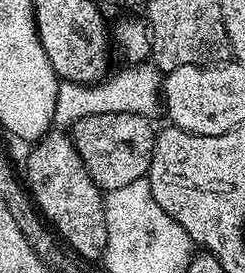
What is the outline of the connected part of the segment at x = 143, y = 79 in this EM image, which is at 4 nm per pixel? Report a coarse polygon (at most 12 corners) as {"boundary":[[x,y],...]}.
{"boundary":[[150,62],[97,84],[61,81],[57,123],[92,114],[159,115],[163,77]]}

